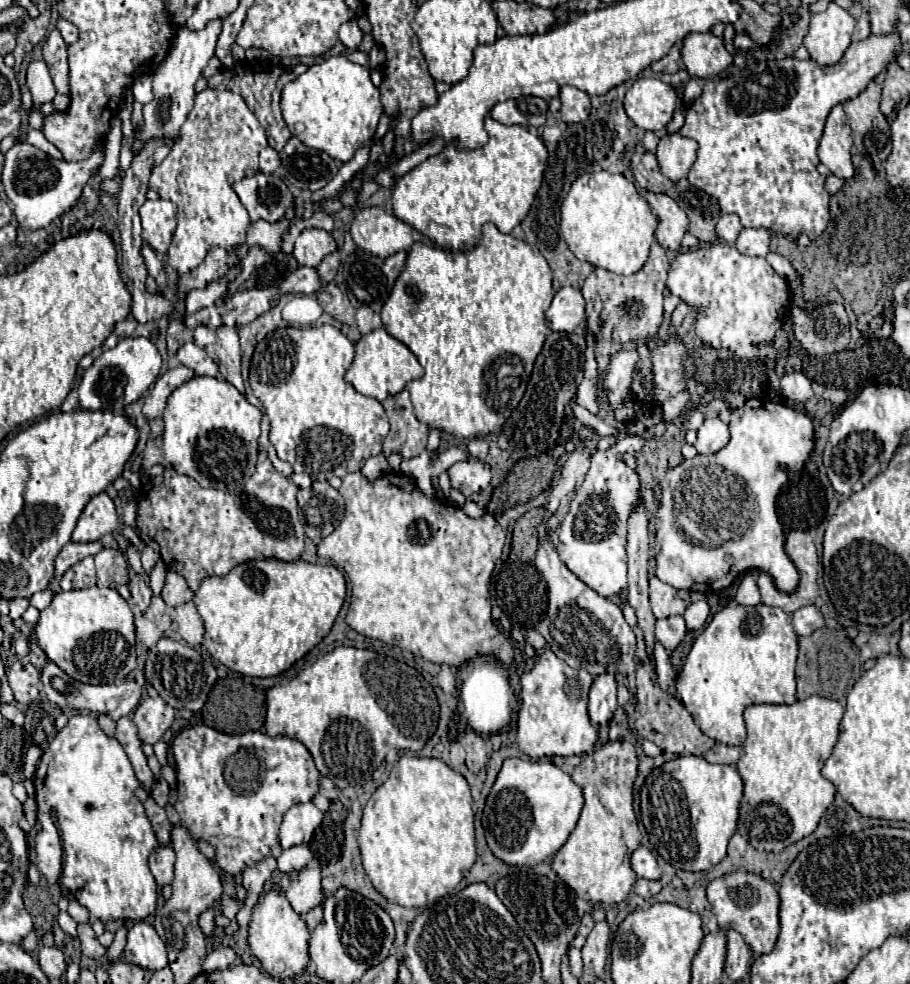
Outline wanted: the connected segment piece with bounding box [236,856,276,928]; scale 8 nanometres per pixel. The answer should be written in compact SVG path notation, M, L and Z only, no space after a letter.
M272 856L260 860L256 866L244 870L244 874L242 874L242 886L248 888L248 900L244 902L244 908L236 916L236 922L238 922L240 928L248 926L248 922L252 918L252 910L258 904L260 894L264 892L264 884L272 878L274 870L276 870L276 858L272 858Z

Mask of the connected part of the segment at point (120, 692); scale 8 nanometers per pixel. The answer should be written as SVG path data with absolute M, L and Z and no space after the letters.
M46 662L42 668L42 686L44 694L52 704L58 704L60 708L70 708L70 710L88 710L88 712L98 712L98 714L108 714L112 720L118 720L122 716L128 716L136 704L140 702L142 688L132 680L132 682L122 682L122 684L108 684L108 686L92 686L92 684L82 684L78 680L72 680L66 672L62 672L54 662Z

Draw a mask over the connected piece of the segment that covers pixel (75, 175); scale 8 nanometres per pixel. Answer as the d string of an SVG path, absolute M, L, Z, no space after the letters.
M16 142L4 154L4 170L2 170L2 186L8 200L14 204L14 216L24 232L34 232L46 228L52 220L68 214L82 196L86 182L90 180L92 168L102 164L104 156L100 148L92 152L88 160L66 162L54 160L46 152L34 148L28 142Z

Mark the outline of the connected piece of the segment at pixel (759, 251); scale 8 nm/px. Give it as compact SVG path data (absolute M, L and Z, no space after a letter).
M744 228L736 240L736 248L746 256L766 256L770 232L766 228Z

